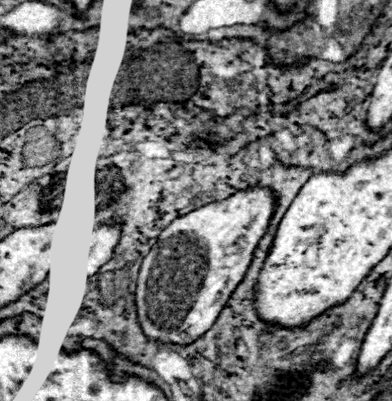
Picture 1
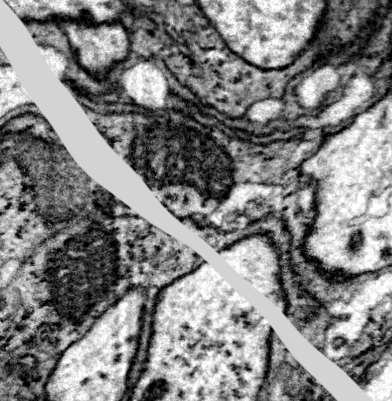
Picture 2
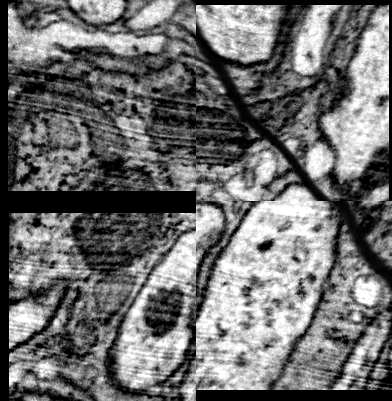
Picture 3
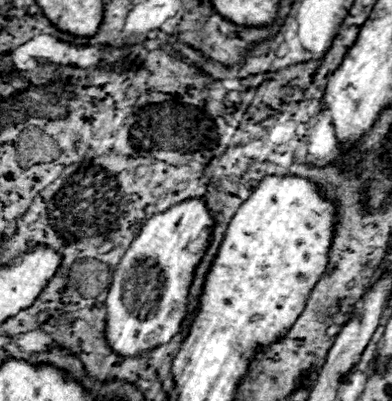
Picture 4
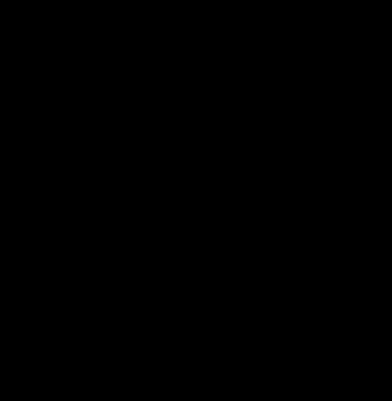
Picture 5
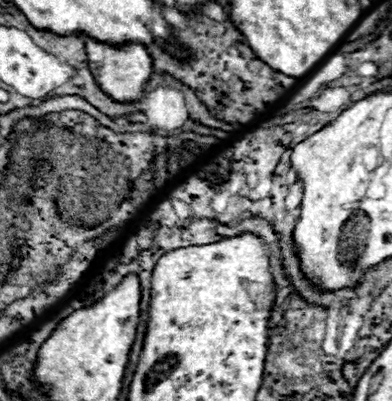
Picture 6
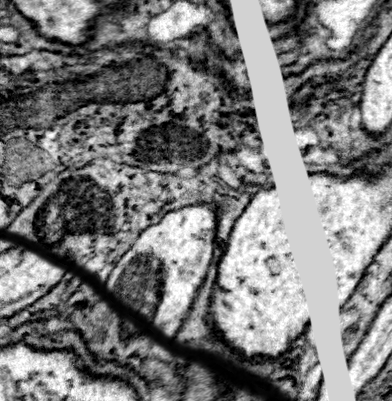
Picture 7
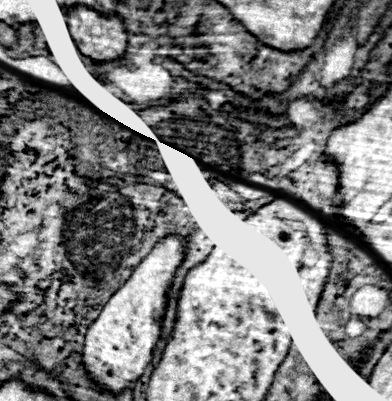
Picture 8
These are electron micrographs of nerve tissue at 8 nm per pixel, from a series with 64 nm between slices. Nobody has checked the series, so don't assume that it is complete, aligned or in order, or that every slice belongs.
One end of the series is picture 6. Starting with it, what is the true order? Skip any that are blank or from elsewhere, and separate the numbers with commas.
6, 2, 8, 3, 4, 7, 1

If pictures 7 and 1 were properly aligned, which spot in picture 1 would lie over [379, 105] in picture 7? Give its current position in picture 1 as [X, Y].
[378, 118]

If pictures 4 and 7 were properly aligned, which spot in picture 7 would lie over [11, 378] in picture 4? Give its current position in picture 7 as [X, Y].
[17, 373]

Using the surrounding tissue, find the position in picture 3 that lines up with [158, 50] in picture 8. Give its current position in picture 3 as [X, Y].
[159, 18]

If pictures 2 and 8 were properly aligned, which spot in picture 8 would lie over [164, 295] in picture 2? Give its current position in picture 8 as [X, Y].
[176, 278]

